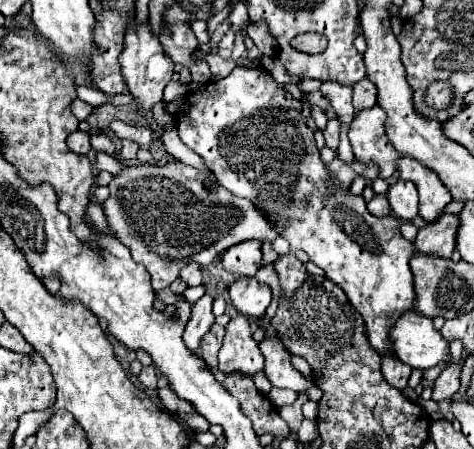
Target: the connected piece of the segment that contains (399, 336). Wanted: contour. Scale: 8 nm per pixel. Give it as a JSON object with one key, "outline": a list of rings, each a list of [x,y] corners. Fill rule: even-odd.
{"outline":[[[405,311],[401,313],[395,323],[389,329],[389,339],[393,343],[393,351],[395,355],[407,363],[409,367],[417,367],[417,369],[429,369],[435,367],[439,363],[449,361],[449,347],[447,341],[441,337],[441,333],[433,327],[433,321],[425,315],[419,315],[415,311]]]}

